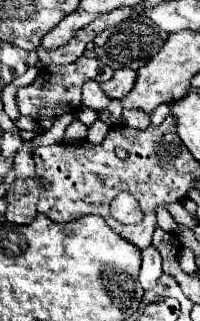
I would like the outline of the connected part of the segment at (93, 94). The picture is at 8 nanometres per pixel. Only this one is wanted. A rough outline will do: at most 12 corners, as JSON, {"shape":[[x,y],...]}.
{"shape":[[86,81],[82,103],[90,109],[104,109],[106,97],[96,81]]}

